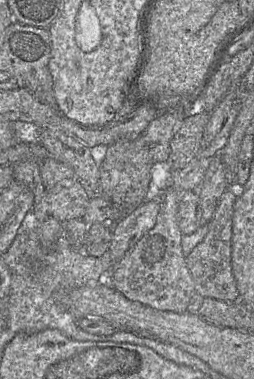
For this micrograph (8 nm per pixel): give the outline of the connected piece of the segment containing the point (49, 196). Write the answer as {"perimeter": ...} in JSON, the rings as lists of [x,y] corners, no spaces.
{"perimeter":[[[70,179],[58,183],[45,191],[41,201],[34,205],[33,210],[40,222],[54,217],[61,223],[72,219],[82,219],[90,201],[79,180]]]}

